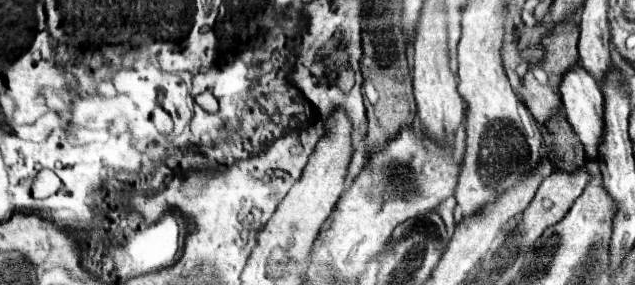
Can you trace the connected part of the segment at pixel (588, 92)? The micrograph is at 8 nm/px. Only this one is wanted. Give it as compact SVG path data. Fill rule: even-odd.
M579 63L573 65L571 69L567 69L561 77L561 83L559 83L559 93L561 93L561 103L563 103L563 111L569 119L569 123L573 125L575 133L579 135L583 147L585 147L585 153L589 159L595 159L597 157L597 147L599 147L599 141L601 141L601 129L603 129L603 95L601 95L601 89L599 89L599 83L593 79L593 75L583 69Z

